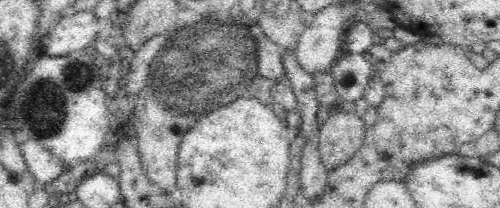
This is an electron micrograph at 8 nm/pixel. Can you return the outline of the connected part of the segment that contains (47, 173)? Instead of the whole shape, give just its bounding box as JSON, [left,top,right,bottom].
[19,139,67,186]

